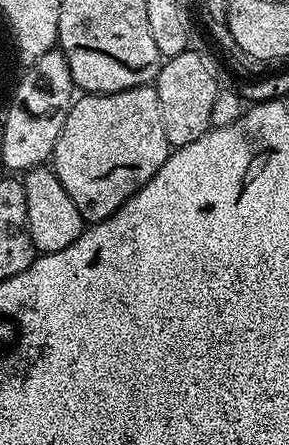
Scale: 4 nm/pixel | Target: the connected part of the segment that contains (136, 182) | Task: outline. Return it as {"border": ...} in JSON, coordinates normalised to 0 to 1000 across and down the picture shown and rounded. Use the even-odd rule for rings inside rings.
{"border":[[[529,193],[460,196],[370,213],[287,211],[228,252],[221,290],[187,328],[180,382],[263,452],[301,503],[353,501],[422,467],[567,371],[592,326],[567,308],[554,227]]]}

